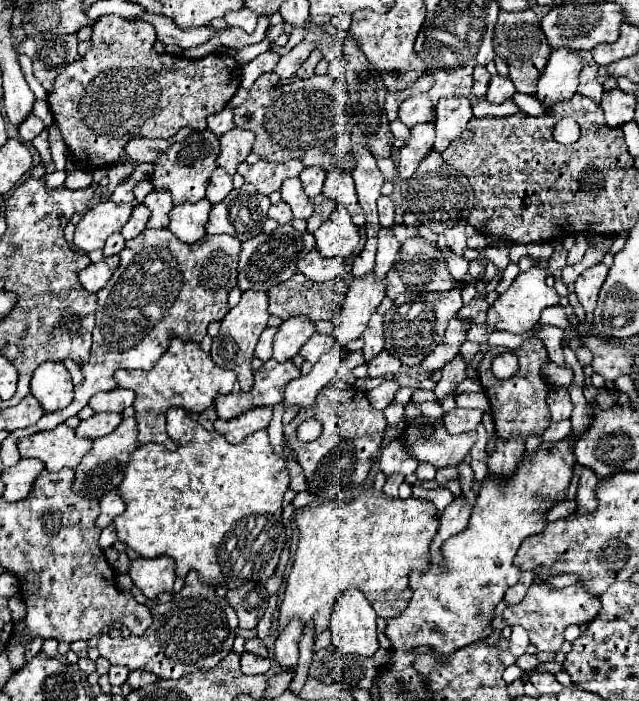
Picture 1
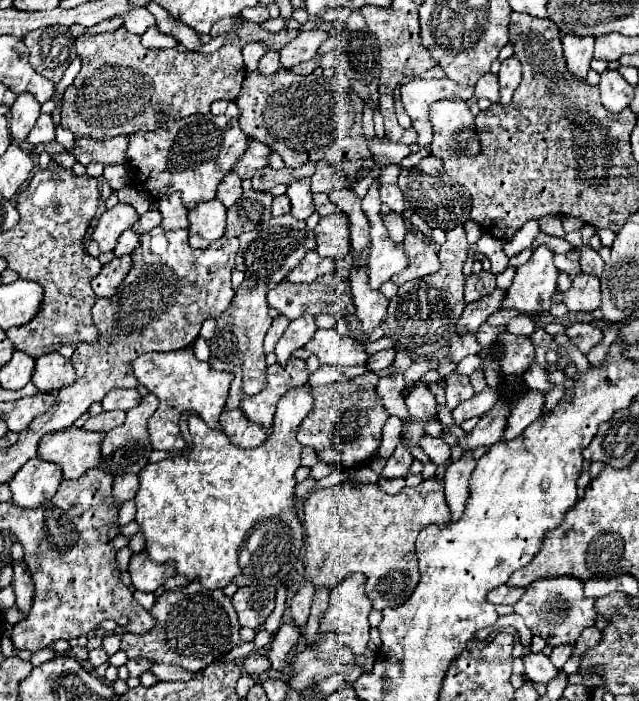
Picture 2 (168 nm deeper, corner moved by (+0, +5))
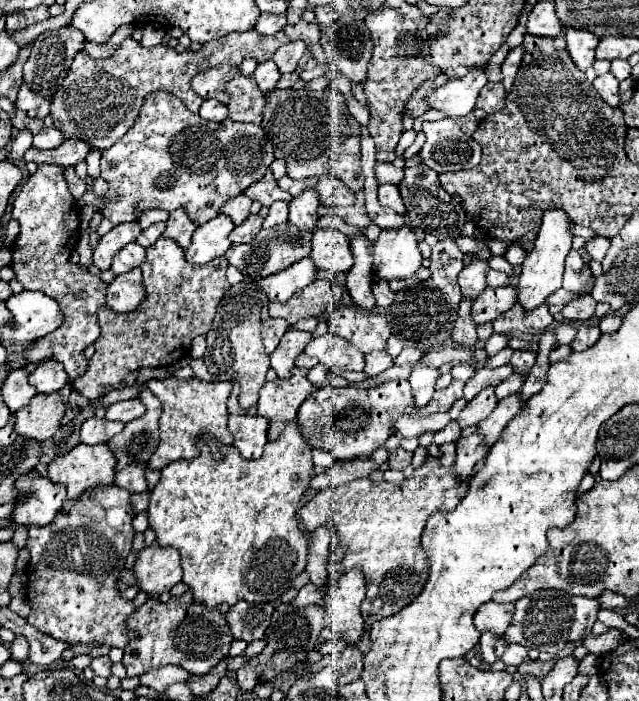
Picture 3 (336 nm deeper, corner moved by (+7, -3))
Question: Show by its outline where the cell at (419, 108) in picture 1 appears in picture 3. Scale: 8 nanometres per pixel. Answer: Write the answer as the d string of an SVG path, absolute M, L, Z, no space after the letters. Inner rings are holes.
M481 64L481 68L473 68L465 78L461 80L449 80L441 88L429 92L427 104L429 108L441 110L447 116L467 116L475 108L475 98L479 96L479 90L487 84L485 76L487 64Z

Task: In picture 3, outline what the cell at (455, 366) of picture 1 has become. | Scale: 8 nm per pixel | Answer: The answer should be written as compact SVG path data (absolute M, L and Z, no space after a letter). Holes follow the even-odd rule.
M465 298L459 304L459 318L457 318L453 334L451 334L457 344L475 344L477 342L475 324L471 318L471 306L473 306L473 300L465 300Z

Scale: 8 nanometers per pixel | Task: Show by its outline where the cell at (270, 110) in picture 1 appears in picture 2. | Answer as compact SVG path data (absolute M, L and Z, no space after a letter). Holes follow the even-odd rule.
M284 68L264 76L254 70L246 72L236 104L240 108L240 128L248 136L276 150L290 168L302 166L308 160L326 160L340 176L356 182L368 176L374 166L372 152L360 130L364 104L352 92L348 82L340 88L334 78L326 76L300 76Z

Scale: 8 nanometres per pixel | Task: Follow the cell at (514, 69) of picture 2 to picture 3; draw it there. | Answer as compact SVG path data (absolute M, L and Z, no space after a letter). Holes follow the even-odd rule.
M519 44L517 48L513 48L513 50L509 52L509 56L505 58L505 62L503 62L503 66L501 66L501 70L503 70L503 86L505 86L505 90L511 90L511 86L513 86L513 80L515 80L515 74L517 74L517 70L519 70L523 52L525 52L525 48Z

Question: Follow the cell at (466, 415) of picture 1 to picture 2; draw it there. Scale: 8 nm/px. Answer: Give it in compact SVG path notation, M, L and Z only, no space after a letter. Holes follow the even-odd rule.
M484 388L480 394L474 394L470 400L458 404L458 408L452 412L452 416L458 424L472 416L484 416L498 400L500 400L500 396L498 396L496 388Z

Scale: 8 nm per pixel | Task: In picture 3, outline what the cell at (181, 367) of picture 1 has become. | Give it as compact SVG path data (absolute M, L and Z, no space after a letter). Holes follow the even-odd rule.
M169 376L165 380L149 380L147 388L161 400L163 404L163 416L159 420L161 424L161 442L155 450L155 454L149 458L147 466L149 470L161 470L169 462L183 460L183 458L195 458L197 456L197 438L203 434L211 434L211 456L217 460L223 460L223 454L219 452L219 444L229 446L233 442L233 436L227 432L227 398L231 394L231 382L203 382L203 380L179 380L175 376Z

